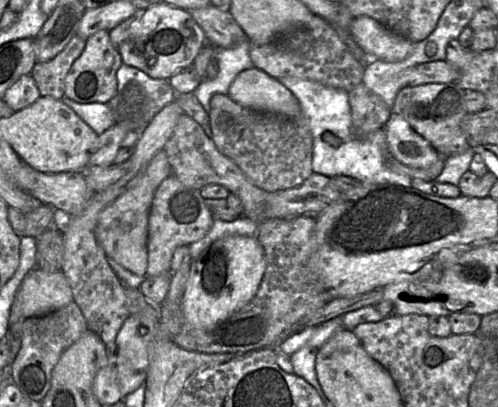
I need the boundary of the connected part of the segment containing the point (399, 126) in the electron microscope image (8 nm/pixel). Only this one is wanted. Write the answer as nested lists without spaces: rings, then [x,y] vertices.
[[[392,112],[384,126],[389,153],[412,168],[428,168],[440,155],[436,149],[400,115]]]

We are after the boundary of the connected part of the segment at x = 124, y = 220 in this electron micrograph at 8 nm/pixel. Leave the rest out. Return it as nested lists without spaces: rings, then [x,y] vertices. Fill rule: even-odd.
[[[162,149],[151,159],[137,185],[117,197],[98,216],[95,235],[107,257],[138,276],[147,274],[148,223],[152,201],[158,186],[170,175],[172,168],[165,150]]]

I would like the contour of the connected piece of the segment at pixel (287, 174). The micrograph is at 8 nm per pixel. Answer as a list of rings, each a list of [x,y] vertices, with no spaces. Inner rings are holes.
[[[216,94],[210,101],[210,126],[217,149],[254,183],[268,192],[286,190],[302,184],[313,173],[313,138],[307,119],[301,113],[296,117],[284,117],[244,107],[228,95]]]

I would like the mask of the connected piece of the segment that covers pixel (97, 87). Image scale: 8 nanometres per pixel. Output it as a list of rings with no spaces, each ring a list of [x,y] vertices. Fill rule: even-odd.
[[[99,30],[86,40],[81,55],[71,65],[64,80],[64,96],[78,103],[108,103],[117,92],[117,71],[122,58],[111,43],[109,32]]]

